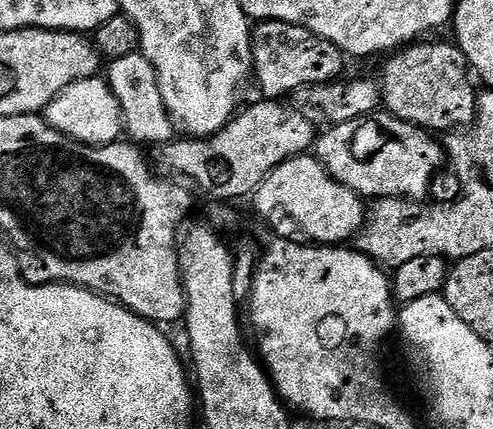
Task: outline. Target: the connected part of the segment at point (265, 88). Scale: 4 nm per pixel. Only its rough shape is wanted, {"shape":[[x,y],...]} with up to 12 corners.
{"shape":[[259,22],[252,77],[269,100],[342,76],[340,48]]}

